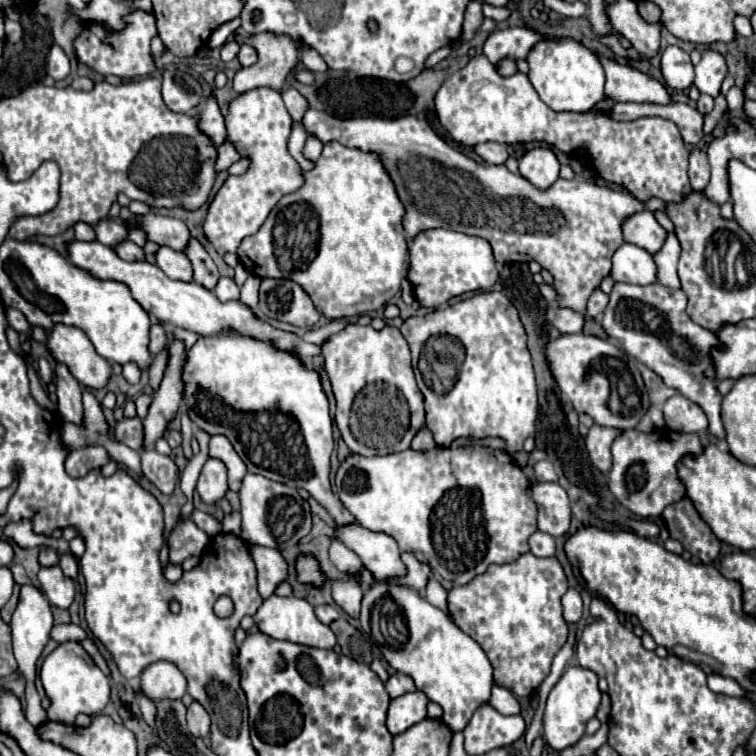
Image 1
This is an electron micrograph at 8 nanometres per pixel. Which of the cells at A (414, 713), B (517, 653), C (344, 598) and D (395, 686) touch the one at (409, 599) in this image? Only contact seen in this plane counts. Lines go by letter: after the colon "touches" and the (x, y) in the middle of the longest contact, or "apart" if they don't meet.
A: touches (424, 694)
B: touches (480, 648)
C: touches (362, 599)
D: touches (410, 678)

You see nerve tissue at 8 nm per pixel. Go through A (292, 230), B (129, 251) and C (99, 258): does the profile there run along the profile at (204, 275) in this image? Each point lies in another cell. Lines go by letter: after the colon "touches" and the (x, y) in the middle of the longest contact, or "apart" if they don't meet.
A: apart
B: apart
C: touches (201, 285)

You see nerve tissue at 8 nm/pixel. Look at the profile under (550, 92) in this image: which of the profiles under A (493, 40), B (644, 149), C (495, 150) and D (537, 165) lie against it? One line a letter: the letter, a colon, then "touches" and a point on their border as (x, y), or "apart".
A: touches (539, 42)
B: touches (551, 108)
C: apart
D: apart

